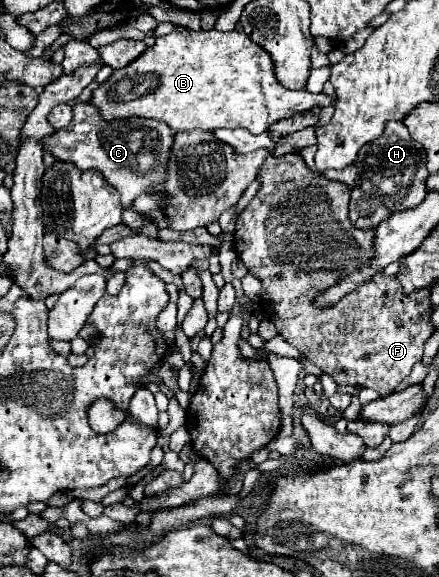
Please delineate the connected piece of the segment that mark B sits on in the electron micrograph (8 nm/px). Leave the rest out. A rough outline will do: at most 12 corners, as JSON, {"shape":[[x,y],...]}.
{"shape":[[174,29],[92,91],[104,121],[236,129],[334,103],[238,31]]}

